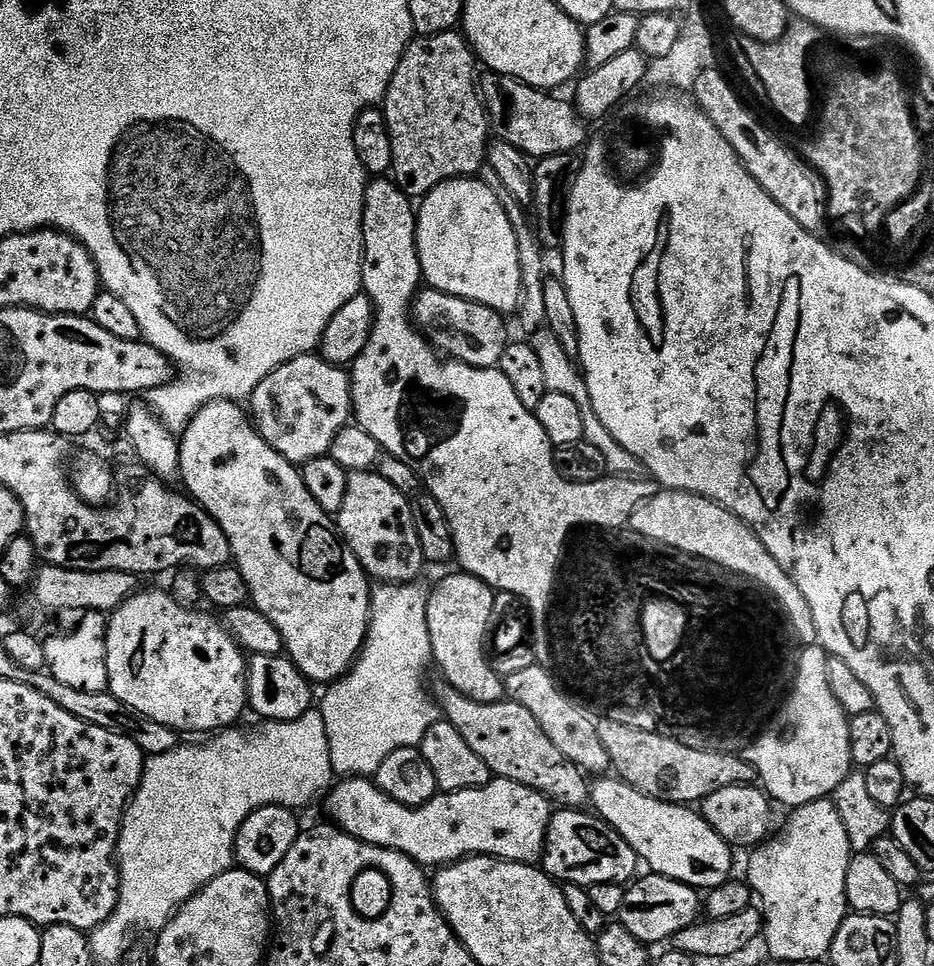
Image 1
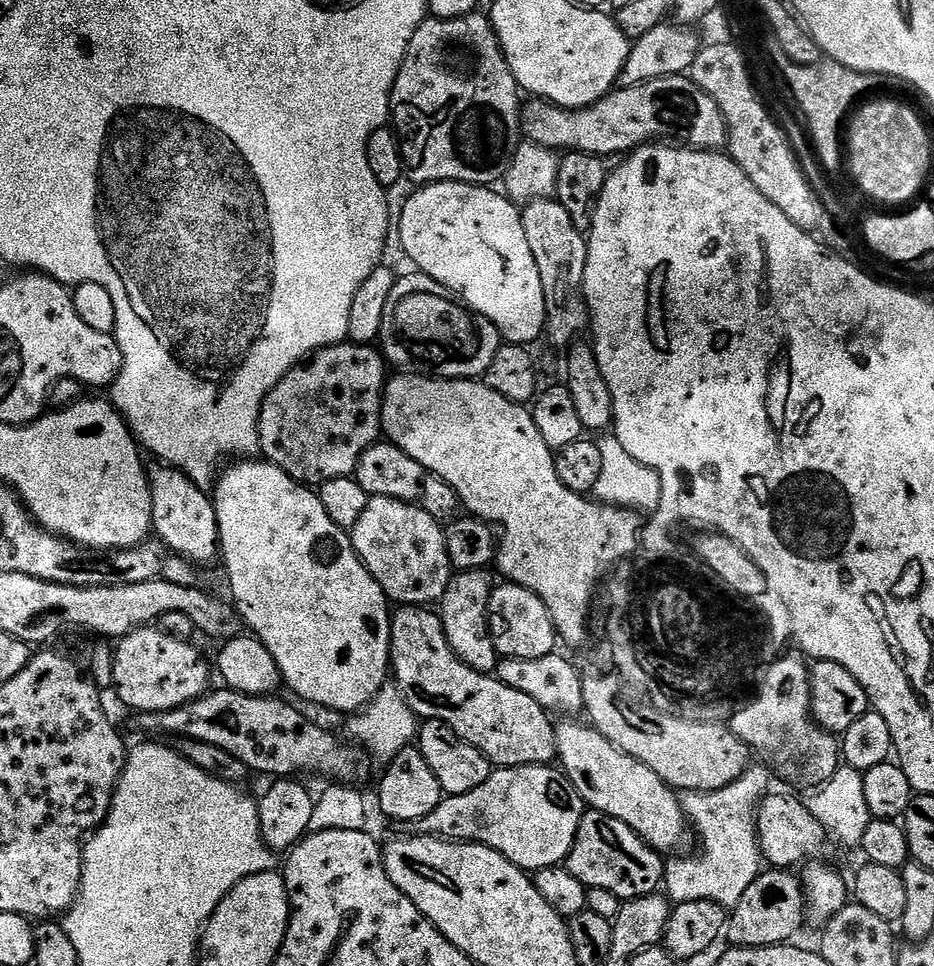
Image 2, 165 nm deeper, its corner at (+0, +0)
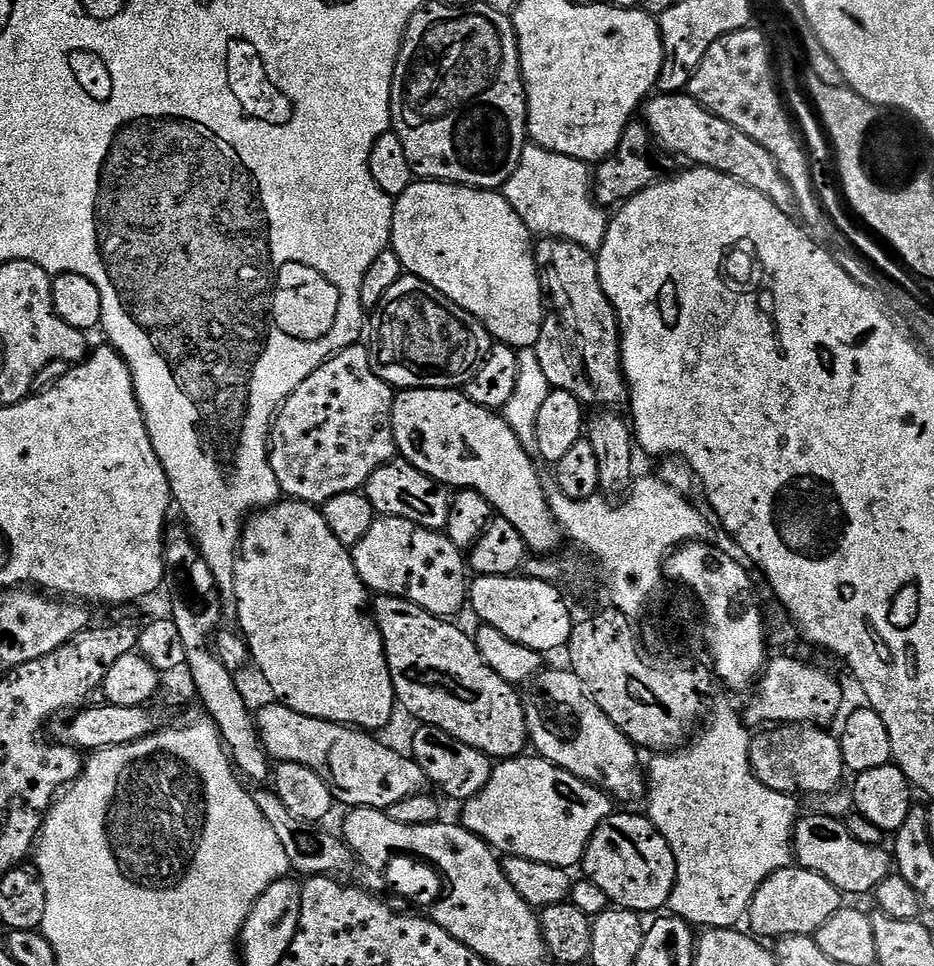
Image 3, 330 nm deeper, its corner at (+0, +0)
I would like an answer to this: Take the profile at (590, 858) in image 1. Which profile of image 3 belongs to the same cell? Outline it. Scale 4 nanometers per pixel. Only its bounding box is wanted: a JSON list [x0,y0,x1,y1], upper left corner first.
[582,810,676,913]

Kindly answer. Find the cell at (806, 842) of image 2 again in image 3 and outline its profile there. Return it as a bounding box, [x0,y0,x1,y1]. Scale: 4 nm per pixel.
[792,815,893,897]

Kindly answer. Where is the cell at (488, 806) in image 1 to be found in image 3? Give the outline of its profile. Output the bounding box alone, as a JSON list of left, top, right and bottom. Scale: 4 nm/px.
[462,754,614,870]

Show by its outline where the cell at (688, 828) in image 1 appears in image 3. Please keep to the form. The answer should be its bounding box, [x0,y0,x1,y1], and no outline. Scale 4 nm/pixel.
[522,671,646,806]

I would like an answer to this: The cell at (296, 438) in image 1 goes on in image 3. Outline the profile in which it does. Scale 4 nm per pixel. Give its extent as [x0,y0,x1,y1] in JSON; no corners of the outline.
[268,344,397,506]

